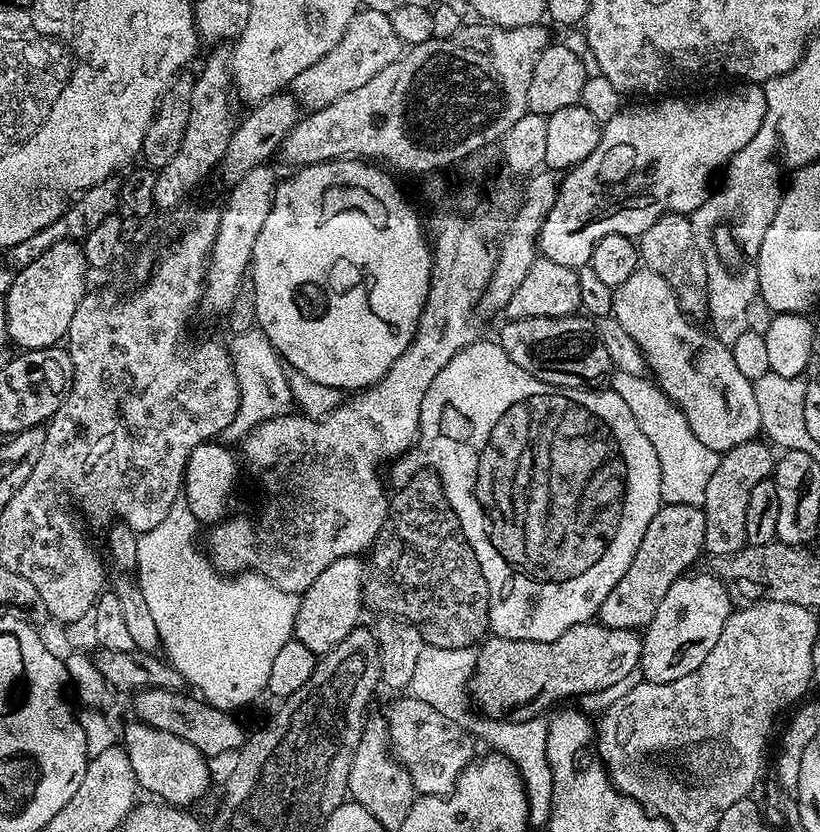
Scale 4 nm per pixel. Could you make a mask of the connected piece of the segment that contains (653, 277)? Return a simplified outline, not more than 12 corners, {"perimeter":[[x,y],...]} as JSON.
{"perimeter":[[643,266],[612,315],[699,442],[761,435],[753,381]]}

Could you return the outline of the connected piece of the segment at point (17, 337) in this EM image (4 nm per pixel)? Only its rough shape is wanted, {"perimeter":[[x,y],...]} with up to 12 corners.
{"perimeter":[[56,242],[6,293],[9,341],[59,345],[86,294],[84,249]]}

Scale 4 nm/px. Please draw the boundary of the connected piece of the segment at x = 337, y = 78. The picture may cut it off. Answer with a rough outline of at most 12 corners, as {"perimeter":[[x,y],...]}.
{"perimeter":[[357,12],[328,56],[292,80],[325,108],[399,60],[391,15]]}

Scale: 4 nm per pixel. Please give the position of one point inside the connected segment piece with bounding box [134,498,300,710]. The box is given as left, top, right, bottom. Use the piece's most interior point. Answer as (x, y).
(222, 632)

